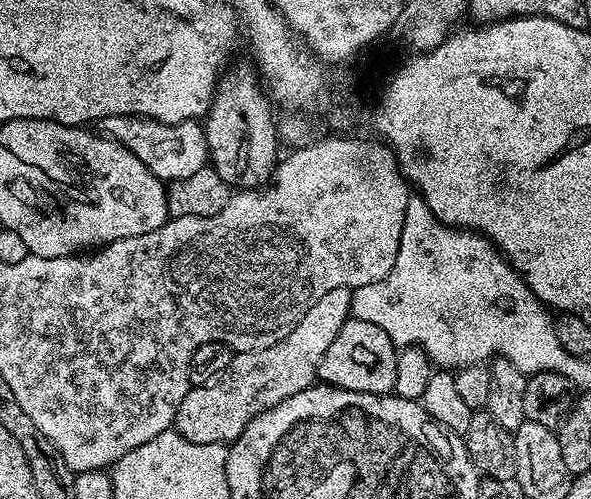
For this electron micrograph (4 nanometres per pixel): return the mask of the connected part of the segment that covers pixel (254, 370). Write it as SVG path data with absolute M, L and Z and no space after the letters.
M335 287L335 291L327 291L327 295L323 295L323 299L319 299L319 303L315 303L315 307L311 307L307 315L299 319L299 323L295 323L295 331L291 331L287 339L279 339L279 343L263 347L259 351L238 353L219 376L214 377L212 381L206 381L204 385L192 386L183 403L179 403L175 431L191 443L225 445L236 441L237 436L247 427L247 423L251 423L251 419L255 419L263 411L274 409L276 405L283 403L283 399L308 389L317 381L317 368L323 355L327 355L327 347L335 343L335 335L339 335L346 321L350 320L354 309L355 297L350 290Z

